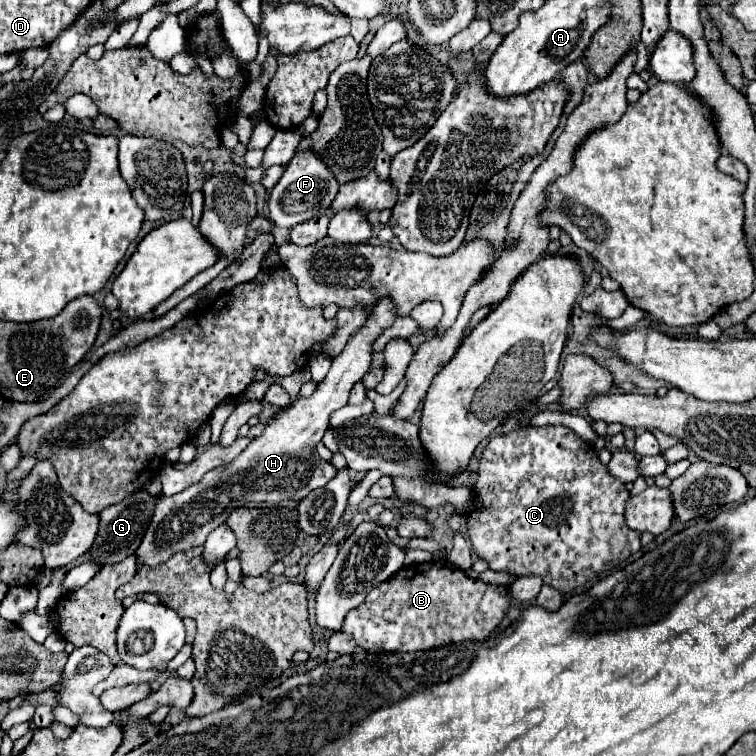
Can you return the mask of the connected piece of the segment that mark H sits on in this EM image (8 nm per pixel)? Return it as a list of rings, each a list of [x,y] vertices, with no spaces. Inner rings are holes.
[[[383,298],[381,304],[375,304],[371,310],[369,310],[369,318],[365,320],[365,324],[349,338],[347,346],[343,348],[343,352],[339,356],[333,358],[333,366],[331,370],[327,372],[325,380],[317,384],[315,392],[305,398],[305,396],[299,396],[287,410],[283,410],[281,414],[277,414],[273,420],[267,422],[265,430],[261,436],[257,436],[233,462],[225,464],[225,466],[219,466],[215,468],[213,472],[207,472],[207,476],[189,486],[185,492],[181,494],[175,494],[175,496],[157,496],[157,504],[155,504],[155,512],[153,512],[153,518],[151,518],[151,524],[143,536],[143,542],[139,546],[139,550],[135,552],[137,556],[137,562],[139,564],[161,564],[161,560],[169,560],[169,556],[173,552],[179,552],[179,550],[185,550],[187,546],[201,546],[207,538],[207,534],[217,526],[217,524],[223,524],[227,520],[227,516],[231,514],[231,510],[235,508],[241,508],[245,506],[247,502],[281,502],[281,500],[301,500],[305,494],[309,494],[311,490],[315,488],[321,488],[325,486],[335,474],[337,474],[337,468],[331,464],[331,462],[325,462],[319,458],[319,454],[315,452],[315,446],[319,442],[319,436],[325,434],[325,430],[329,428],[329,416],[345,406],[349,402],[349,394],[351,394],[351,388],[357,380],[361,380],[367,370],[371,368],[371,362],[373,362],[373,342],[381,336],[381,332],[385,328],[389,328],[395,320],[397,320],[397,306],[393,304],[393,300],[389,298]]]

